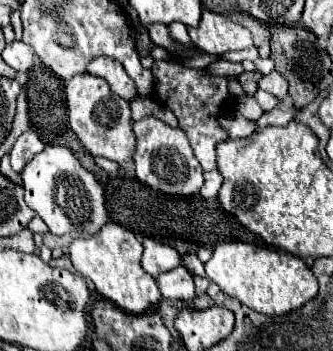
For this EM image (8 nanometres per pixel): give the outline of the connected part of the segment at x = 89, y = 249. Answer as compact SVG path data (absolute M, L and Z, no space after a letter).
M115 222L105 224L99 234L87 240L73 240L69 246L69 256L75 270L81 272L81 276L91 278L99 294L103 294L105 298L115 302L121 310L131 314L143 314L161 300L161 292L157 290L155 278L151 278L141 268L141 254L143 246L135 238L135 234L121 228Z

